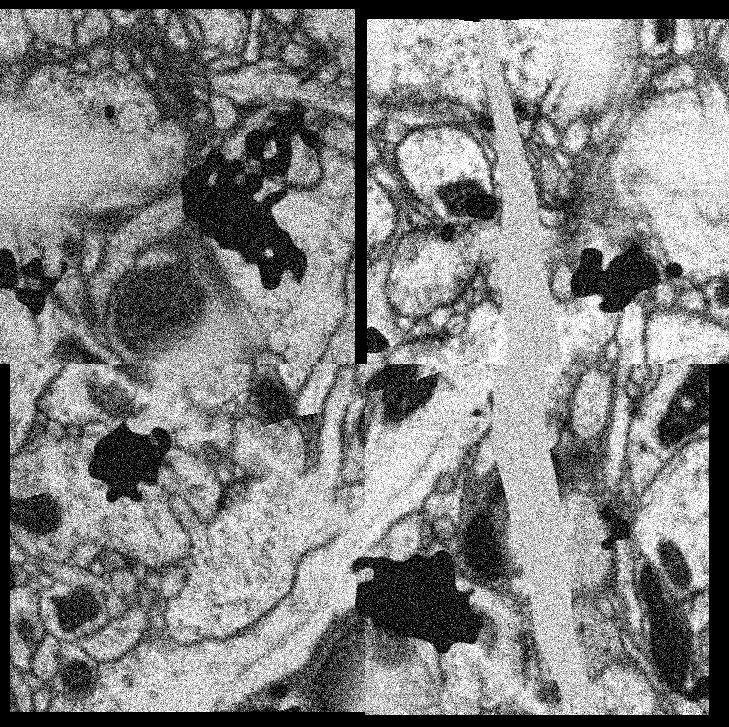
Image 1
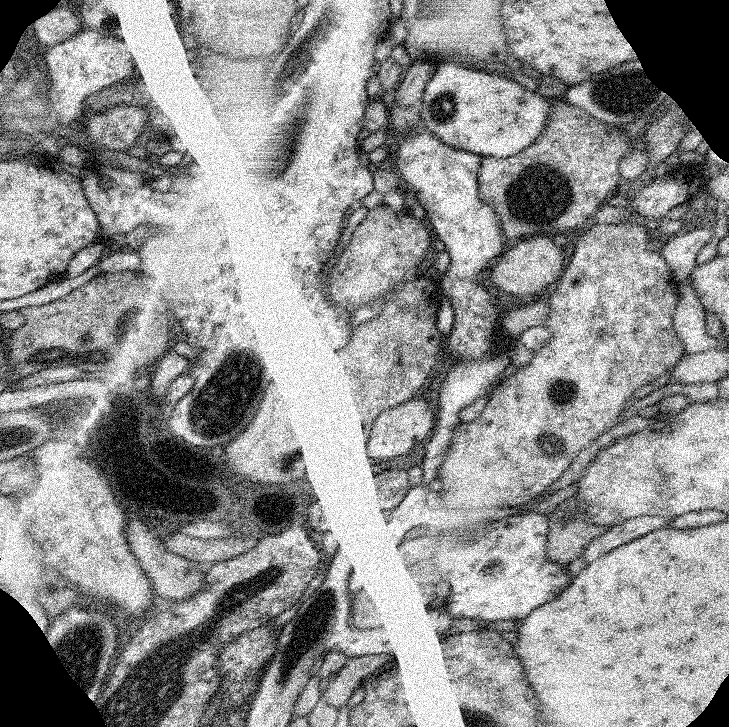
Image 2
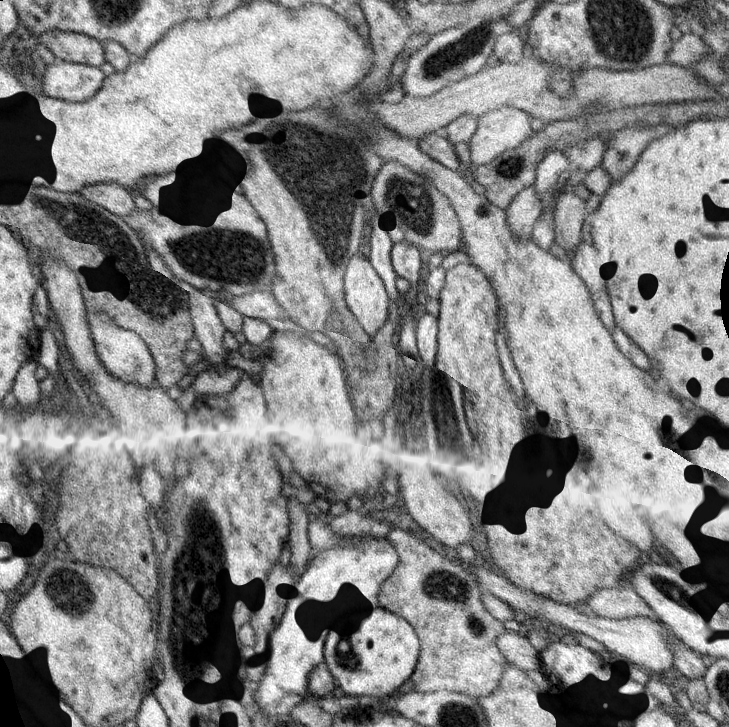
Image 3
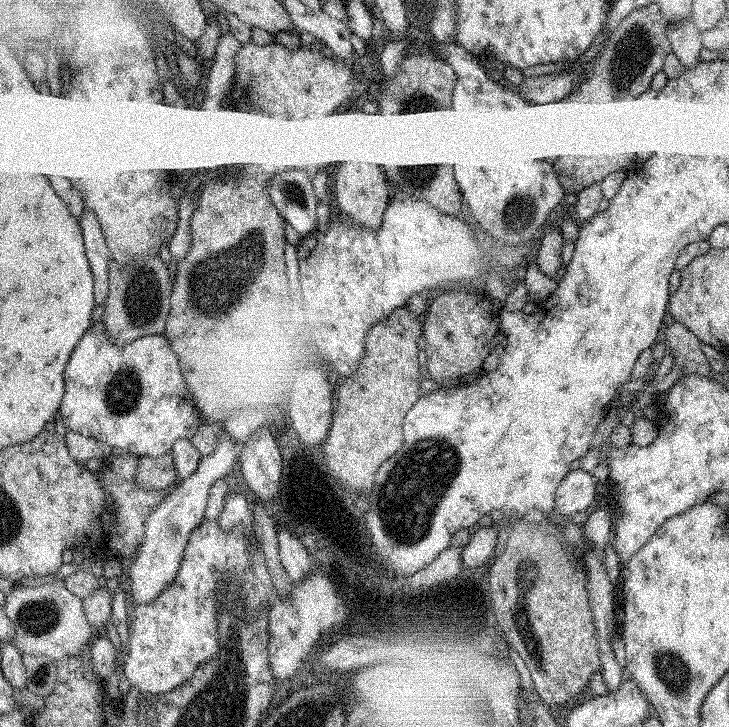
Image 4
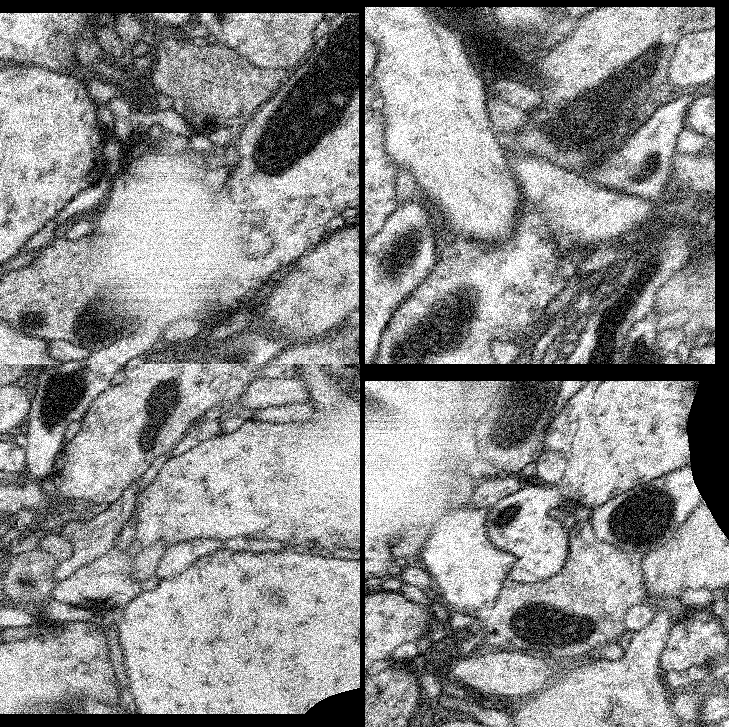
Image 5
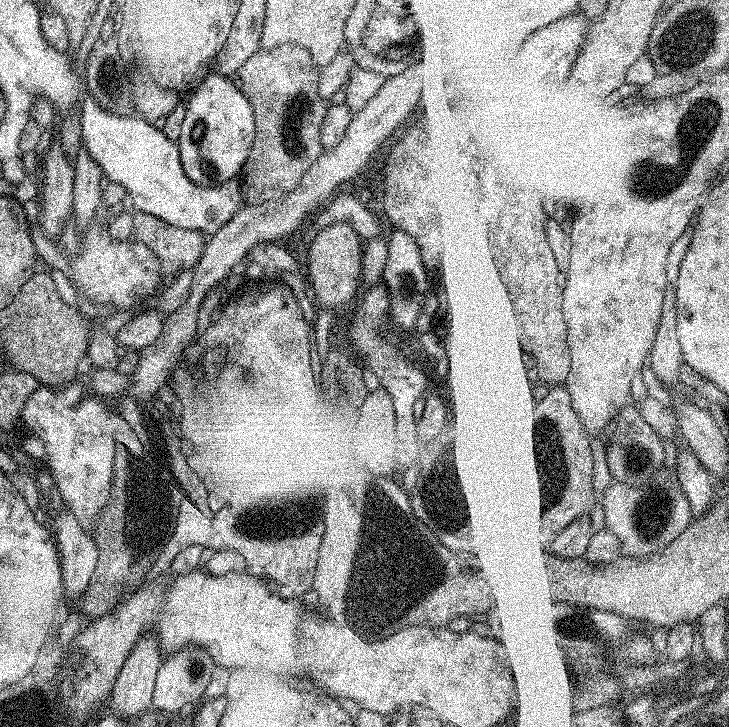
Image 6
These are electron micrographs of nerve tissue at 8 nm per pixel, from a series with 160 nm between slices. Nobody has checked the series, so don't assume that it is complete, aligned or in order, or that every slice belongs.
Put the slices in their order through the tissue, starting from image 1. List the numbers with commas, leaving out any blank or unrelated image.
1, 4, 2, 5, 3, 6

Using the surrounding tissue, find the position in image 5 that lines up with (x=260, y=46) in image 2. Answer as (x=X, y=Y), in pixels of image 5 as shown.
(x=277, y=57)

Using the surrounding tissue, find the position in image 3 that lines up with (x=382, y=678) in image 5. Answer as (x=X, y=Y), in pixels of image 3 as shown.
(x=361, y=409)

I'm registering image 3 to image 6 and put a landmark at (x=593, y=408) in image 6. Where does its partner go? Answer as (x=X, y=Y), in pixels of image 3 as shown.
(x=477, y=227)

